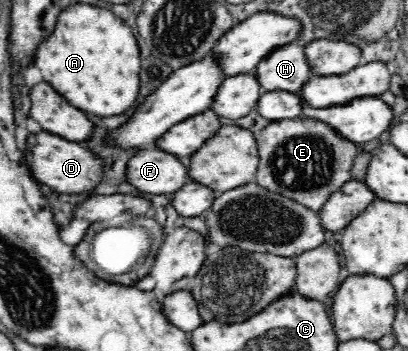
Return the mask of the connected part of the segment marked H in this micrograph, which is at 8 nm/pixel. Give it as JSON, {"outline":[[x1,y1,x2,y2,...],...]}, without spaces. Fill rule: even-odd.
{"outline":[[289,43,280,46,278,49,273,49,271,54,264,57,257,65,253,74,256,76,263,92,286,90,288,92,298,92,304,87,304,84,308,83,308,78,312,76,310,70,311,66,308,65,304,47,296,43]]}

